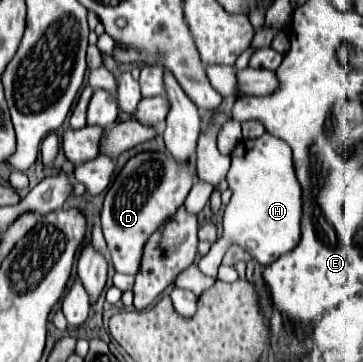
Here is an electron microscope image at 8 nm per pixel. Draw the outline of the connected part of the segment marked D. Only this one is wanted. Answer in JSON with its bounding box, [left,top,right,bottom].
[102,152,192,276]

